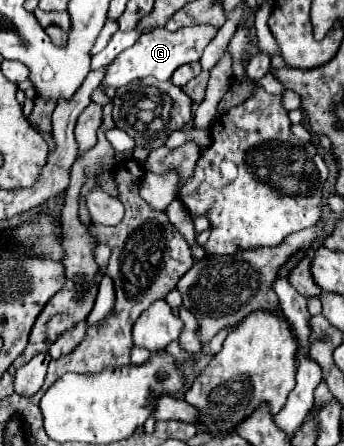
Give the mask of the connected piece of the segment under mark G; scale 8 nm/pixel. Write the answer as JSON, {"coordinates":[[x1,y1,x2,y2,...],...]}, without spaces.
{"coordinates":[[193,25,193,27,183,27,177,31,167,31,165,27,153,29,145,35,141,35,133,47,121,51,115,57,115,61,107,67,103,85,111,85,117,89,121,85,127,85,133,79,143,79,149,75,159,81,169,81,177,67,201,59,203,49,215,37,215,33,217,33,217,27,213,27,213,25]]}

